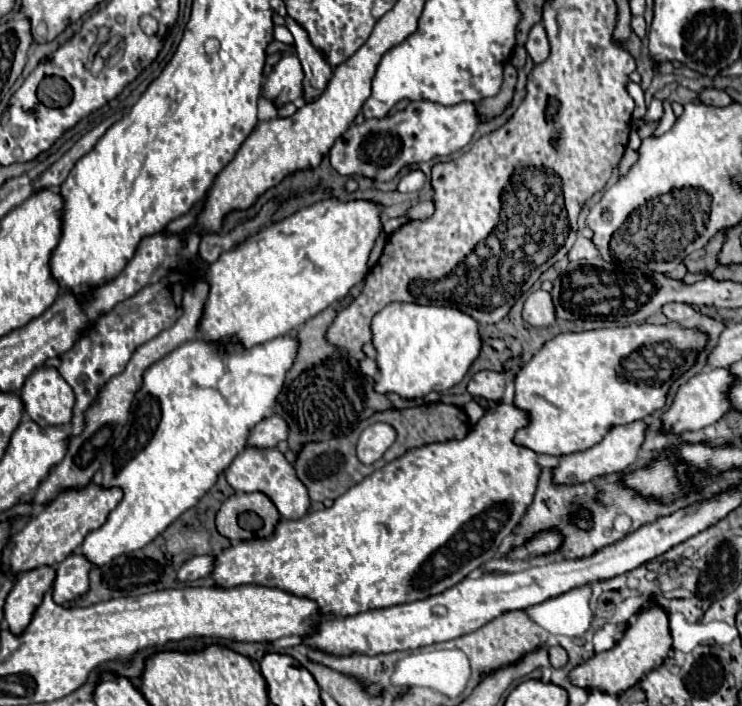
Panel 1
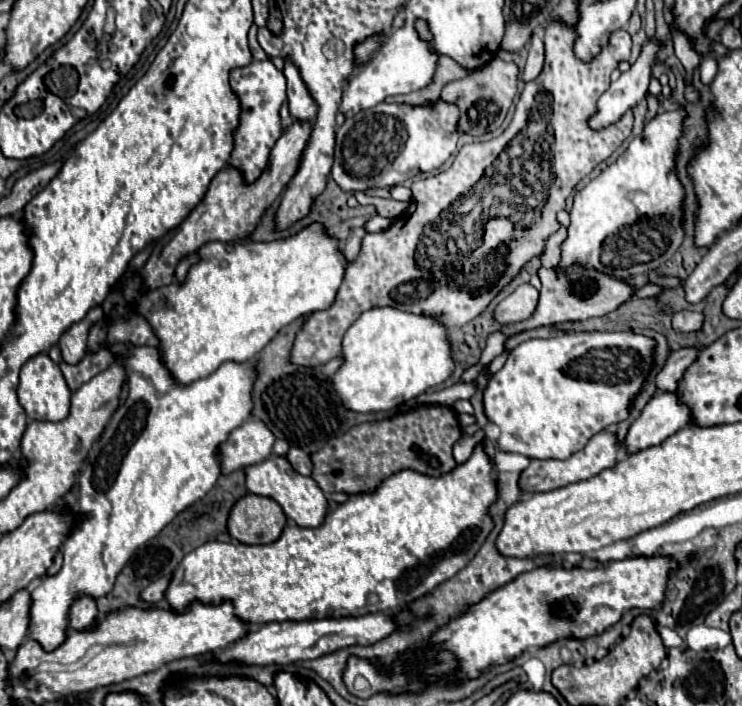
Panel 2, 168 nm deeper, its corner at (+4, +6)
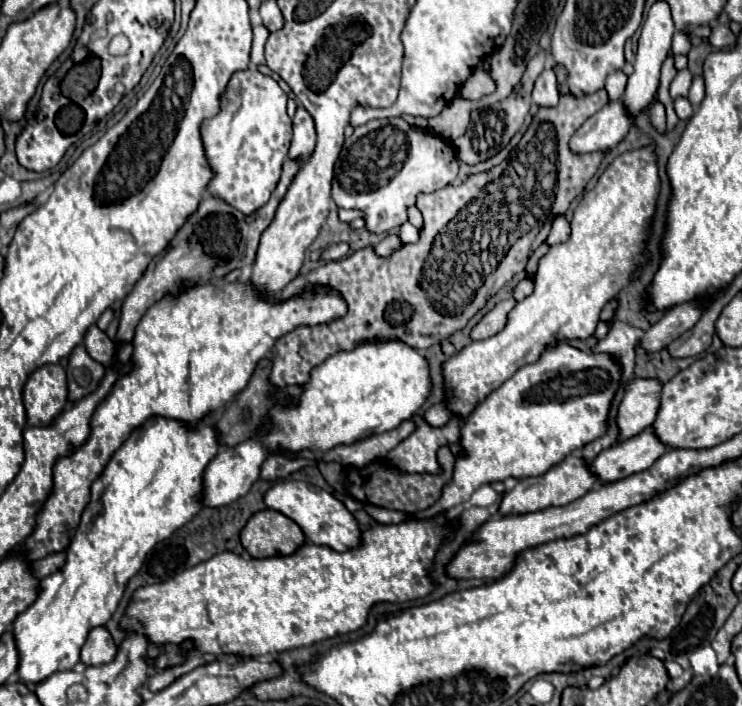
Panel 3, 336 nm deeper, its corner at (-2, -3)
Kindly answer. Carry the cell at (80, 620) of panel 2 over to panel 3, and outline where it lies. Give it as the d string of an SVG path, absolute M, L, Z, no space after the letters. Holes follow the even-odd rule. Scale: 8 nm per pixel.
M96 627L90 631L86 645L82 647L82 663L84 665L104 665L116 657L116 645L104 627Z

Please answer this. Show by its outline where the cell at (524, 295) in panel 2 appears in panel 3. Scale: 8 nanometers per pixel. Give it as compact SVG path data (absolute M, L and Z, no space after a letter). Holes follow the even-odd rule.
M506 299L506 301L500 301L496 303L496 307L492 311L488 311L470 331L470 339L472 341L478 341L478 339L488 339L492 335L496 335L498 331L504 329L506 325L506 317L508 317L508 311L516 305L514 299Z

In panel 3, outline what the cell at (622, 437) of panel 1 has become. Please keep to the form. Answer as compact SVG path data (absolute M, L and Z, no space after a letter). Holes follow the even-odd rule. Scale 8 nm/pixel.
M570 453L564 461L550 467L544 475L518 479L516 487L510 493L502 495L498 513L500 515L524 515L524 513L532 513L532 511L542 511L546 507L560 507L560 505L580 499L584 493L588 493L592 489L594 483L596 483L596 477L590 473L588 461L584 461L580 457L580 453Z

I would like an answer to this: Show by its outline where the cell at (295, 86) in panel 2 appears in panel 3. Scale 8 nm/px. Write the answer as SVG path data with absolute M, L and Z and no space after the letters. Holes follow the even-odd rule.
M298 105L292 121L294 121L294 137L292 137L292 145L290 145L290 159L304 165L312 157L312 151L316 147L314 121L302 105Z

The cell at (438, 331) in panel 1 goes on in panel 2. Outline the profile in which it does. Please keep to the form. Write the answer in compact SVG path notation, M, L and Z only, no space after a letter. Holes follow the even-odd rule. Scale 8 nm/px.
M392 306L366 310L344 334L342 356L346 362L332 378L334 390L354 412L392 410L450 378L454 358L446 334L442 318L410 314Z

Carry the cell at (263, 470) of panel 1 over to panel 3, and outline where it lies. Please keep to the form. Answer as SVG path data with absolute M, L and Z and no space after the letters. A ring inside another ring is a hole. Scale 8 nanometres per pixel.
M280 481L264 495L264 503L270 509L280 511L282 515L296 521L302 527L306 539L314 545L330 547L338 553L344 553L354 547L360 547L362 543L362 529L354 515L344 507L342 501L338 501L334 495L320 487L312 487L302 481Z

